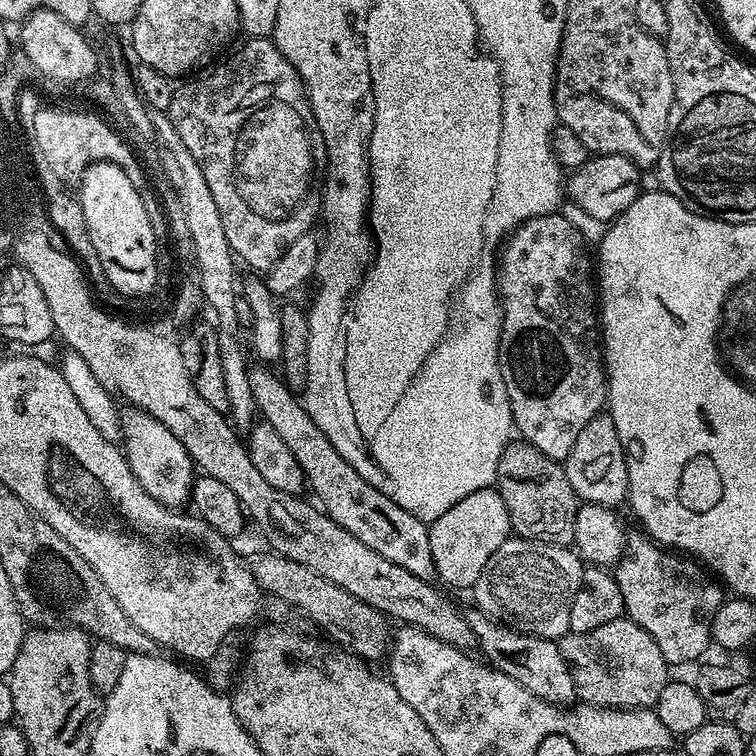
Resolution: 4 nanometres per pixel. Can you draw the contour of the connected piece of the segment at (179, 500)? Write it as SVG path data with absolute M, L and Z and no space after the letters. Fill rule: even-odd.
M128 410L128 413L123 413L119 423L122 436L125 437L122 443L124 457L142 490L146 490L146 494L150 494L150 498L159 504L187 505L192 495L194 463L186 446L182 446L182 442L148 412Z

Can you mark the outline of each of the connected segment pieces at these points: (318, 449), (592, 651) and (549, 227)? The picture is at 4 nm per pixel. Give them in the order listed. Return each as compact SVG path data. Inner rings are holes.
M268 366L249 367L250 390L253 391L257 413L263 423L274 426L274 431L282 437L282 442L286 442L290 454L298 458L307 487L312 487L319 507L331 520L338 522L342 530L354 534L358 542L370 546L374 554L382 554L382 558L398 562L398 566L410 570L410 574L418 574L418 578L432 580L436 576L436 567L430 554L428 524L421 517L398 506L398 502L390 502L382 490L374 490L374 486L370 486L370 482L366 482L366 478L362 478L362 474L358 474L358 470L354 470L354 466L350 466L350 462L338 454L334 442L330 442L330 438L318 430L318 422L310 418L301 397L272 371Z
M626 616L606 622L595 630L568 633L558 643L574 678L577 697L585 704L598 705L600 708L652 708L669 682L670 666L662 657L658 644Z
M549 214L530 218L525 224L519 224L512 231L512 235L505 239L498 253L498 271L496 273L496 290L500 294L500 310L502 330L500 331L500 369L502 378L506 382L506 394L510 398L512 407L512 423L515 431L520 432L525 441L534 445L542 454L546 454L551 460L564 461L570 454L574 442L578 442L578 434L586 430L586 422L590 418L601 415L608 398L608 381L604 370L604 357L602 355L602 328L598 323L598 284L594 279L594 256L590 253L588 241L578 234L574 226L563 214Z

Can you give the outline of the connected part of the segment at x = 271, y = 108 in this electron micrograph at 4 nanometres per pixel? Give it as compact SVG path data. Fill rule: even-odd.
M252 38L244 43L248 44L242 45L213 72L205 71L177 83L166 113L202 168L233 253L250 267L267 270L283 258L286 246L290 246L298 234L313 231L312 223L322 212L322 177L328 155L322 130L318 130L308 92L296 67L271 39Z

